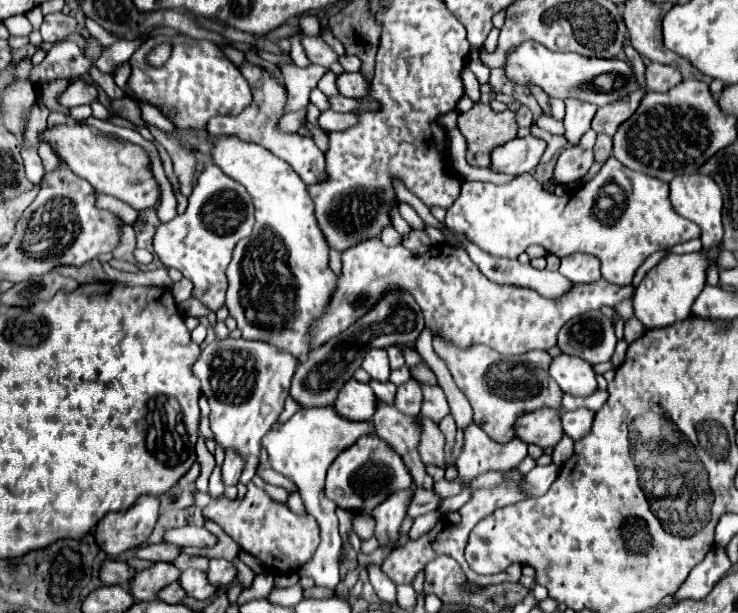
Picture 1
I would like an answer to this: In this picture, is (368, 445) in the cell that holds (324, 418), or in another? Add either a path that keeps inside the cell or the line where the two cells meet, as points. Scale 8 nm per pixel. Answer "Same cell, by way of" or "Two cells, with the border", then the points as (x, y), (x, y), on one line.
Two cells, with the border (337, 508), (337, 505), (326, 497), (323, 490), (330, 465), (348, 447), (356, 443), (360, 437), (375, 434)

